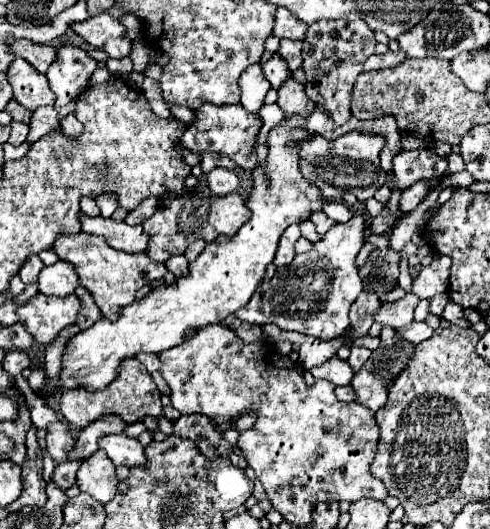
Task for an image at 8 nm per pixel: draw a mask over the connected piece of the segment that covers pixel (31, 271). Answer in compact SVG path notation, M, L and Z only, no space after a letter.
M37 255L29 257L29 261L25 261L25 265L23 265L23 267L21 267L21 271L19 271L19 277L21 277L21 281L23 281L25 285L29 285L29 283L35 283L43 267L45 267L45 265L43 265L43 261L41 261Z

